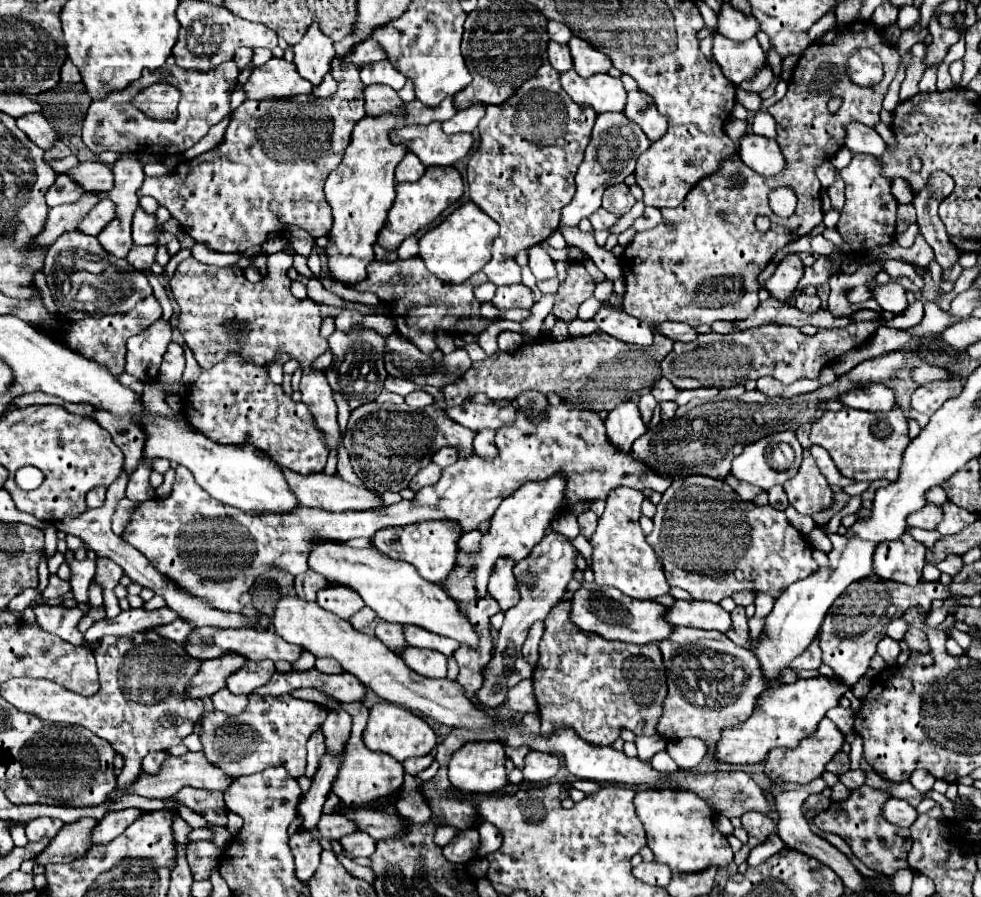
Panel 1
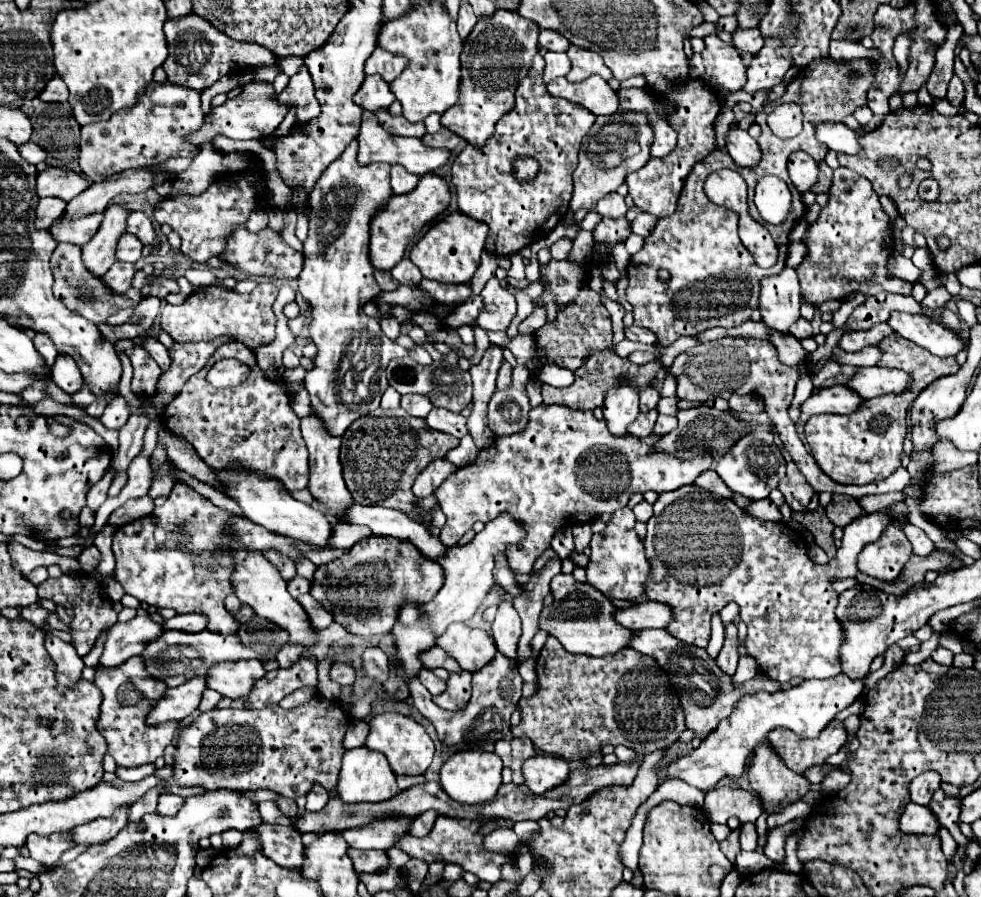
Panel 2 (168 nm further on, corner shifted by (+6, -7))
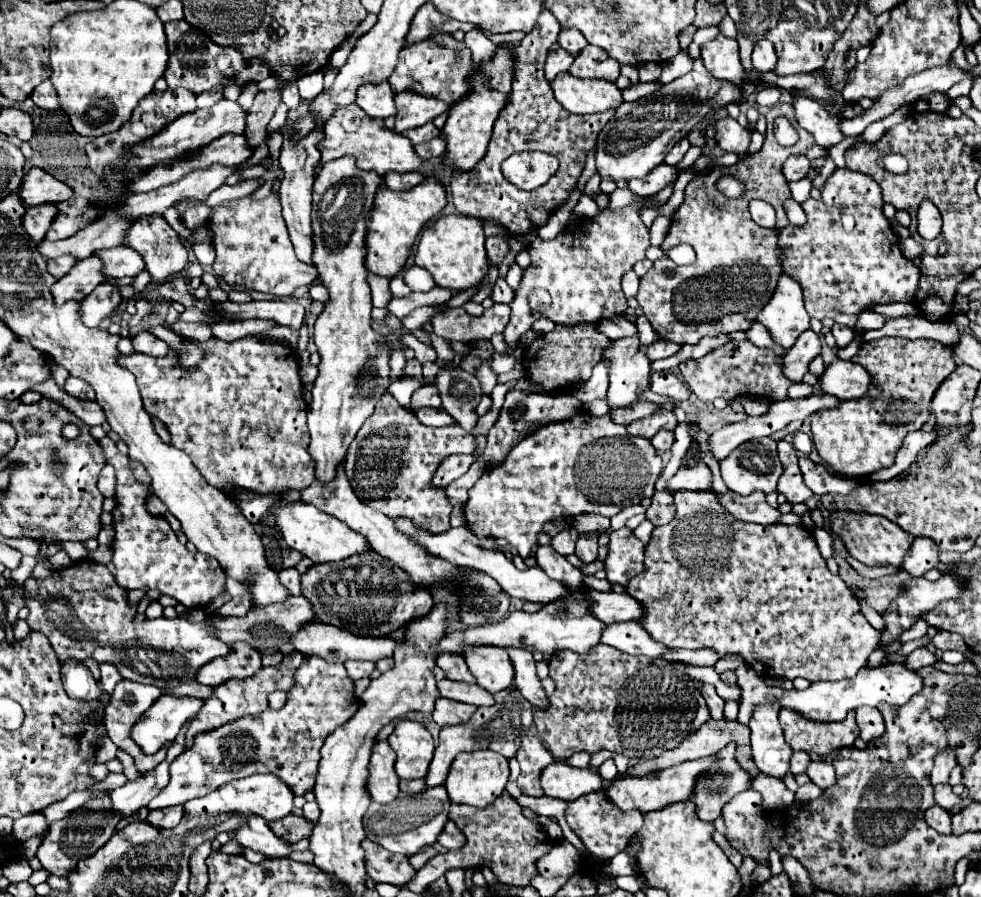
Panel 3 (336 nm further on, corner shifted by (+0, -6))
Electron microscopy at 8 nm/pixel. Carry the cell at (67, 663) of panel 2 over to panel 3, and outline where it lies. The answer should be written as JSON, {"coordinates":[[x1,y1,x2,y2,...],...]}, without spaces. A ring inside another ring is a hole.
{"coordinates":[[79,661,63,663,61,679,63,679,63,687,71,699,91,701,91,699,101,697,101,691,97,687,97,681,93,679,91,671,85,665,81,665]]}

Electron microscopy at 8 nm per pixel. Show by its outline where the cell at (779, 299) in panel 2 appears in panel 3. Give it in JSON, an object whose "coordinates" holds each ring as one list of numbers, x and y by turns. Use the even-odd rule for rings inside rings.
{"coordinates":[[781,275,775,295,759,311,755,321,771,333,779,347,791,349,795,339,809,329,809,315,803,307,801,285,787,275]]}

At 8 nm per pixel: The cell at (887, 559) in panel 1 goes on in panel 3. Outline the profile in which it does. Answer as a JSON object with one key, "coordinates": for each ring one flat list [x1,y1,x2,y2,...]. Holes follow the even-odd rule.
{"coordinates":[[833,511,829,517,831,533,835,533,853,559,875,567,875,565,895,565,899,567,905,553,909,551,913,543,913,535,907,535,897,523,891,523,889,519,883,519,879,515,867,515,867,513,855,513,855,511]]}

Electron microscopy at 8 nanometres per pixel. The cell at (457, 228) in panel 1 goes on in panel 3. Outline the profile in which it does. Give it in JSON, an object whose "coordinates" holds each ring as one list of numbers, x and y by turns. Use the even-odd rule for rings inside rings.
{"coordinates":[[443,215,431,223,417,245,415,265,427,269,439,287,451,291,465,291,481,283,487,275,487,255,485,255,485,235,481,219,471,219,467,215]]}

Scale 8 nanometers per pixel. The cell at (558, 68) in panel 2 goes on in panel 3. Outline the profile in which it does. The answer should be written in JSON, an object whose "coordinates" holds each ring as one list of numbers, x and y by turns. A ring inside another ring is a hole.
{"coordinates":[[563,49,549,51,547,61,545,61,545,77,549,81,553,81,559,73,567,71,571,67,571,63,573,63,573,57,567,51,563,51]]}

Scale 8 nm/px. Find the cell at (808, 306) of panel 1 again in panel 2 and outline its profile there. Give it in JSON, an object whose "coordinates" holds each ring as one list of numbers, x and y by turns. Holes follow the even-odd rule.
{"coordinates":[[799,316,799,318,797,318,793,324,791,324,789,334,791,334,791,336,795,336,797,340,813,336,813,332,811,332,811,322,809,322,809,320,805,320,803,316]]}

